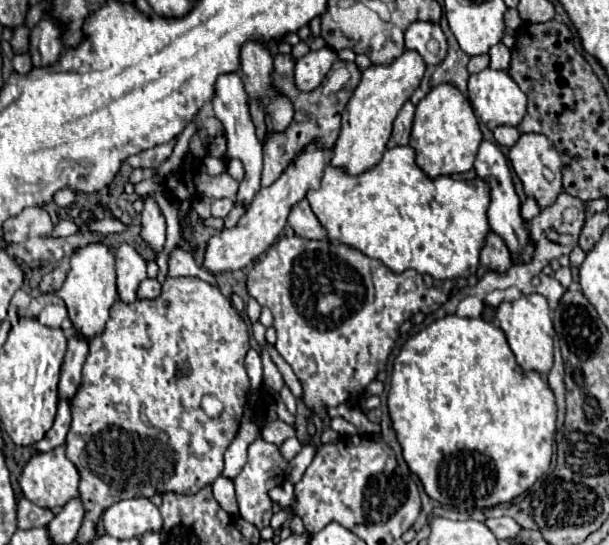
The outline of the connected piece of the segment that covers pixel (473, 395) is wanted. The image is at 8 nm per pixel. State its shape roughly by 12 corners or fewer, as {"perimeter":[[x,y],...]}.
{"perimeter":[[500,327],[412,335],[388,411],[442,505],[550,467],[557,407]]}

